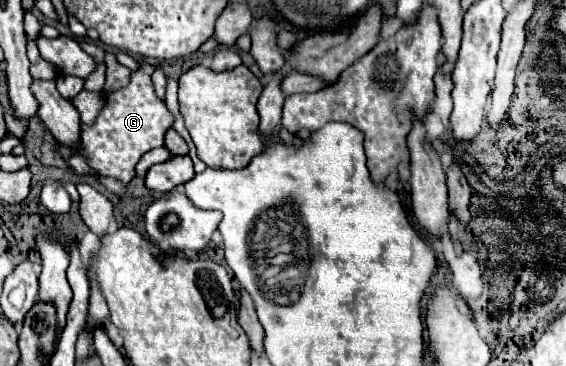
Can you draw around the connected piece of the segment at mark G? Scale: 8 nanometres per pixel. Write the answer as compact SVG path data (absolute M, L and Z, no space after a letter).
M139 68L131 72L131 80L125 88L119 88L111 94L103 94L103 108L95 118L93 126L81 124L81 136L77 146L57 146L57 154L67 162L75 150L81 150L91 174L111 176L123 184L129 184L135 178L135 166L141 156L153 148L165 146L165 134L173 128L173 116L155 90L147 70Z

